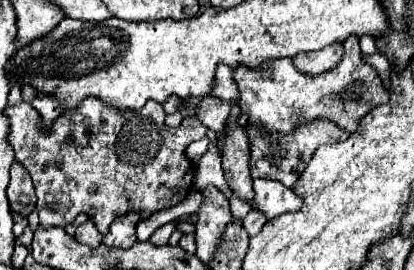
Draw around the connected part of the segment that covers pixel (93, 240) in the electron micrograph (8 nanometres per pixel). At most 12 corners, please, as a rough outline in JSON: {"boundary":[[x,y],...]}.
{"boundary":[[94,221],[76,229],[76,241],[90,249],[102,243]]}

